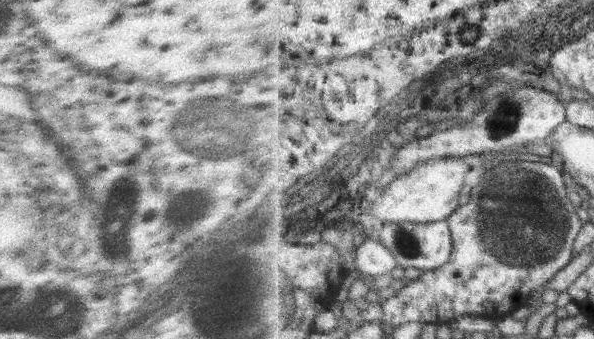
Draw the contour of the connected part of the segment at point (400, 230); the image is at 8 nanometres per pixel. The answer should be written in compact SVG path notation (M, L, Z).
M448 220L426 224L386 223L380 240L393 251L401 270L407 267L415 267L424 272L438 270L451 261L455 251L454 233Z

